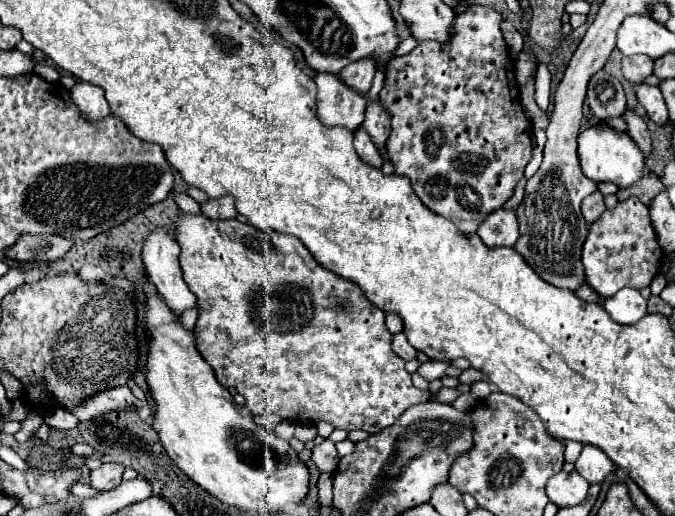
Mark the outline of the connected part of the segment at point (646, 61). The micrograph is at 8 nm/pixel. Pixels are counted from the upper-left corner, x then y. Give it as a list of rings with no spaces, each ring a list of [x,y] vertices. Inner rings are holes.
[[[642,54],[638,56],[630,56],[622,60],[622,74],[628,82],[636,84],[636,82],[644,82],[654,70],[654,62],[652,58],[646,58]]]

